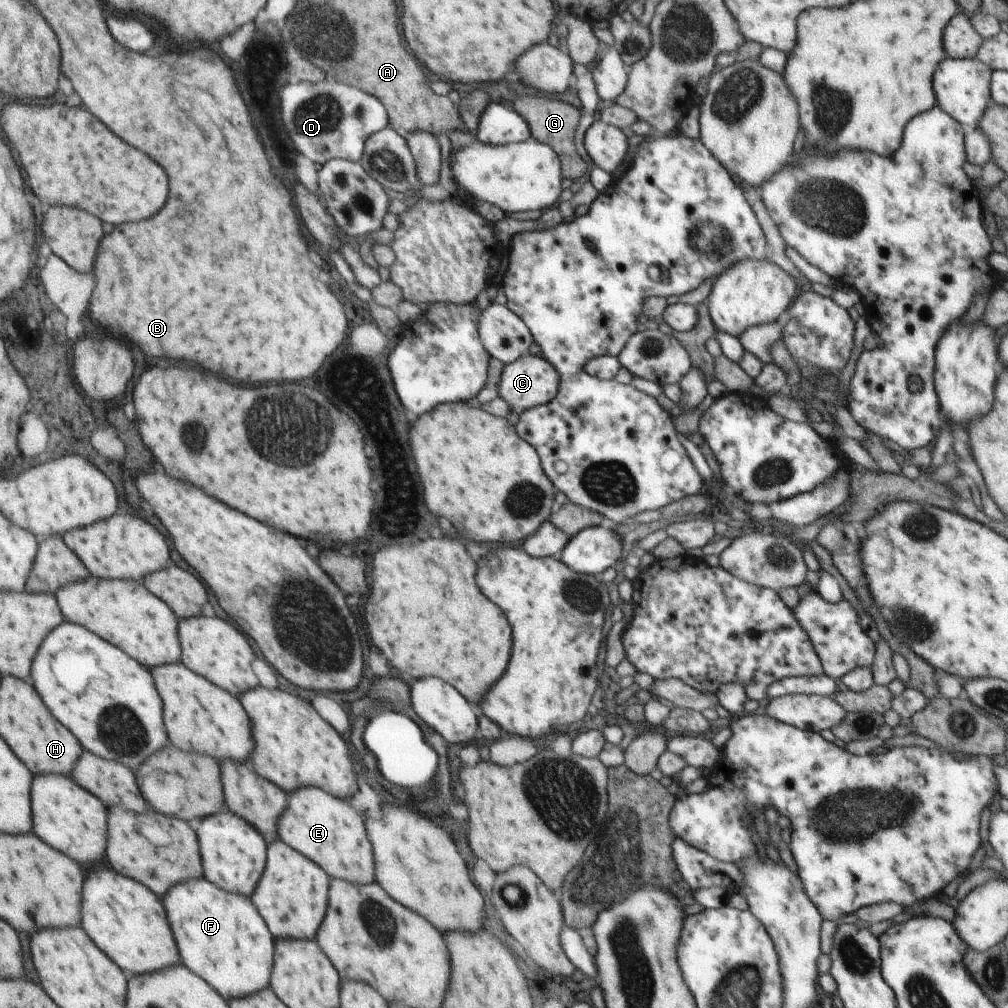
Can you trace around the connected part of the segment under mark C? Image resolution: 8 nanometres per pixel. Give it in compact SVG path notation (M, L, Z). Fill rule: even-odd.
M526 354L503 366L498 396L521 412L551 401L560 381L561 376L553 364L544 357Z

